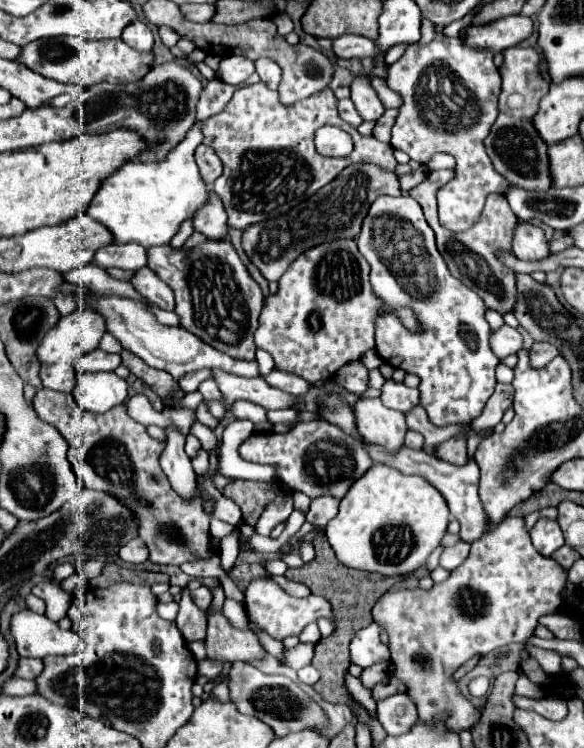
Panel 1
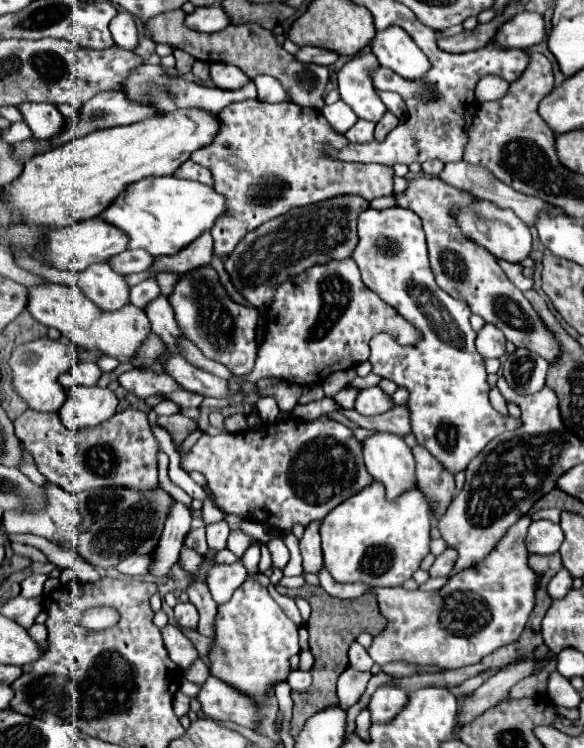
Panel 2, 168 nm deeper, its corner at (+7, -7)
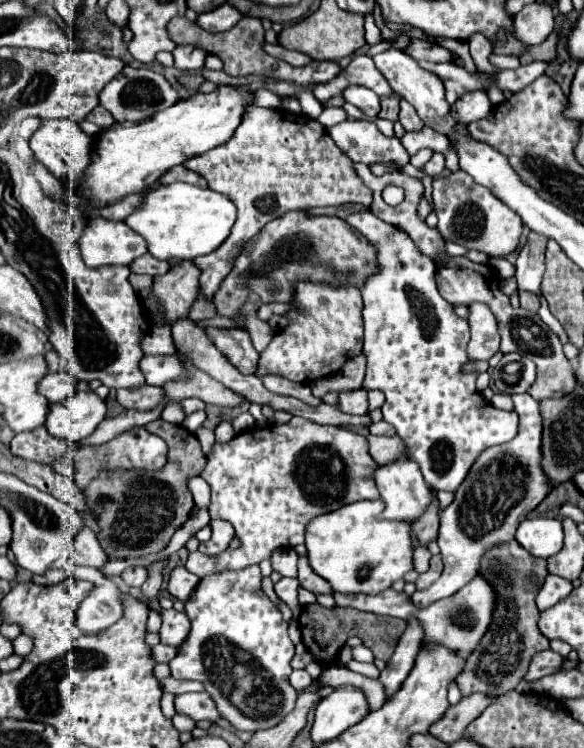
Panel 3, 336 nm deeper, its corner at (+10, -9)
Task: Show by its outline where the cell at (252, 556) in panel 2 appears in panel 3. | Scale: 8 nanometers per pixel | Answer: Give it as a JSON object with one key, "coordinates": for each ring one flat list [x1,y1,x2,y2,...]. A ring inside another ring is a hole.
{"coordinates":[[259,566,239,570,239,574,209,574,199,580,195,594,185,602,185,614,189,616,191,630,185,642,179,646,175,658,169,662,171,676,177,680,197,680,205,686,221,718,229,720,235,730,257,732,277,726,293,708,297,690,287,682,291,674,289,660,295,654,295,646,287,636,287,622,273,606,267,594,261,590]]}

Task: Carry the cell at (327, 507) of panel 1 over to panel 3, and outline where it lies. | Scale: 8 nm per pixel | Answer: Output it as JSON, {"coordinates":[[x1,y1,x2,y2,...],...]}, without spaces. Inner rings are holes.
{"coordinates":[[303,556,303,558,299,558,299,564,301,564,301,570,299,570,299,584,305,588,305,590,309,590,309,592,313,592,313,594,333,594,333,588,329,586,329,582,325,582,321,576,317,576,311,568,309,568,309,564,307,564,307,558]]}

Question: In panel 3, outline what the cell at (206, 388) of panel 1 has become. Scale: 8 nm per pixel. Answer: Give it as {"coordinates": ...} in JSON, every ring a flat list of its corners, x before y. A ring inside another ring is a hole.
{"coordinates":[[219,422,215,428,215,436,217,436,217,442,229,442,229,438,235,436,233,426,229,422]]}

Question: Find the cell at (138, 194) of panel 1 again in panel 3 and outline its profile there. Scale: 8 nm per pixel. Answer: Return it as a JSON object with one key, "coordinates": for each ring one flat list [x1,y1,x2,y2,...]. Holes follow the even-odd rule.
{"coordinates":[[169,184,159,186,145,198,145,206,133,212,125,224,141,234,147,244,149,252,159,260,171,258,187,258,193,260,197,256,209,254,225,242,235,222,237,208,229,196,213,192,209,188,197,188,189,184]]}

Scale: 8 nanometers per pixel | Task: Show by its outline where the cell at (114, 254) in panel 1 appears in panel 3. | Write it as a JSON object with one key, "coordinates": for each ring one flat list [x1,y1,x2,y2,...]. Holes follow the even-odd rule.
{"coordinates":[[145,254,145,256,139,256,129,268,131,268,131,272,135,272,135,274,159,276,159,274,169,272,171,264,169,264,169,262,161,262,161,260,157,260,157,258,153,258,151,254]]}

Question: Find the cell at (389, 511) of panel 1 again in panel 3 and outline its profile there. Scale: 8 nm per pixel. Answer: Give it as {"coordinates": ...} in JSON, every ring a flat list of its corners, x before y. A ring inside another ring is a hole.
{"coordinates":[[361,500,341,510,313,518,305,528,305,548,309,566,325,578,335,592,377,594,409,570,413,570,411,526,407,522,381,520,381,500]]}

